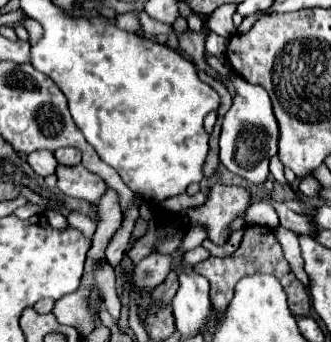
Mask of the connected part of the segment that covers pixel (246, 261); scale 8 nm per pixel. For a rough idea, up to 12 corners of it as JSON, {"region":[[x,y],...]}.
{"region":[[245,227],[241,247],[195,265],[211,283],[217,315],[253,273],[275,275],[295,317],[311,299],[273,229]]}

